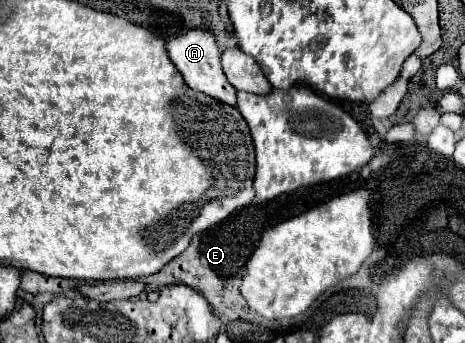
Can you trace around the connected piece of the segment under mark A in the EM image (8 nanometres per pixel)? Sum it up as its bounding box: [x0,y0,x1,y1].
[166,28,236,106]

